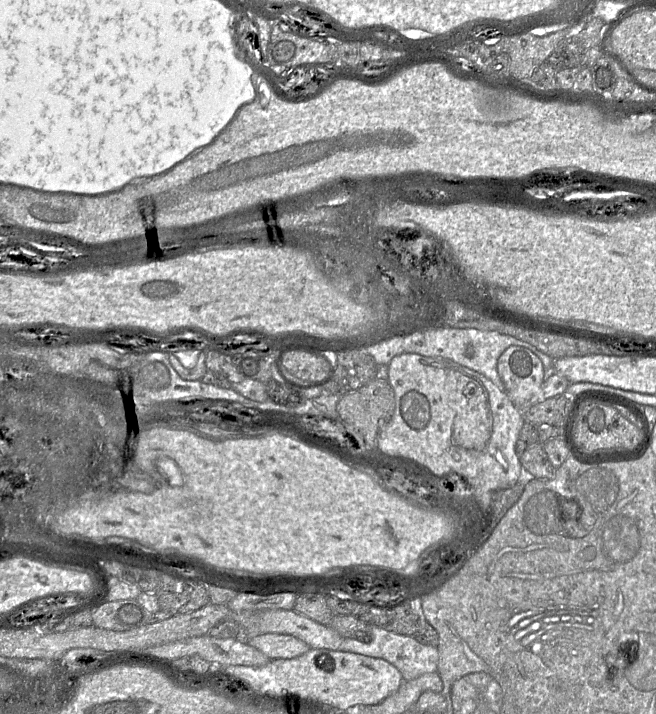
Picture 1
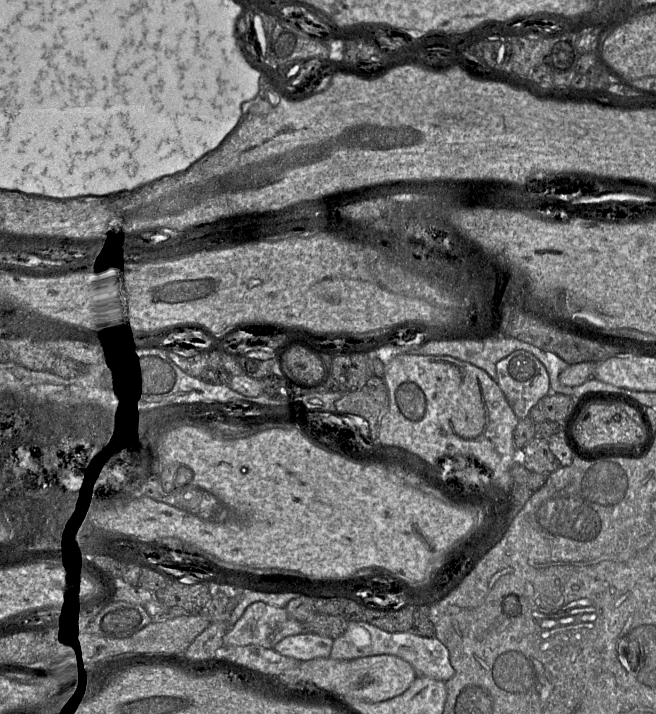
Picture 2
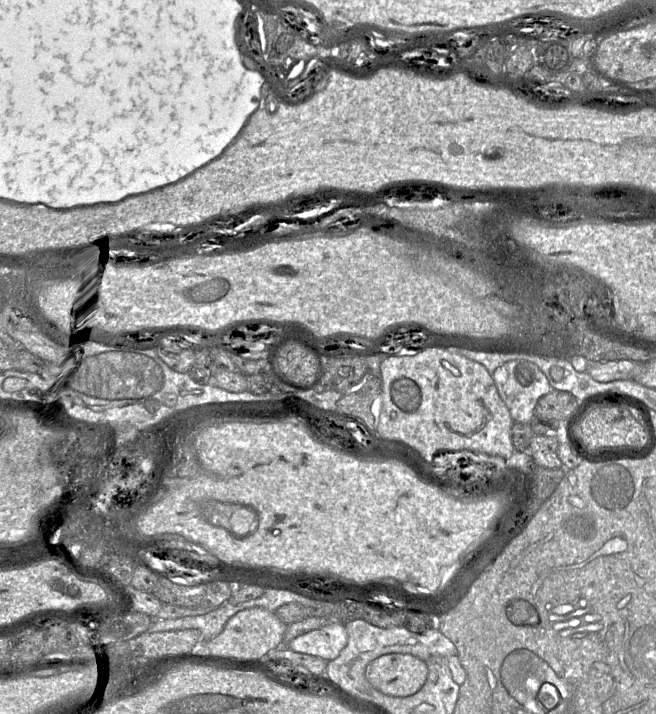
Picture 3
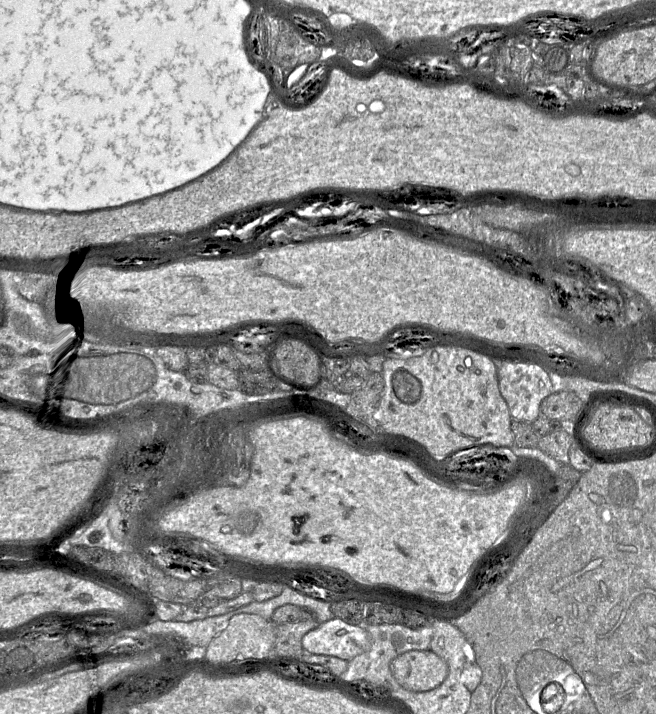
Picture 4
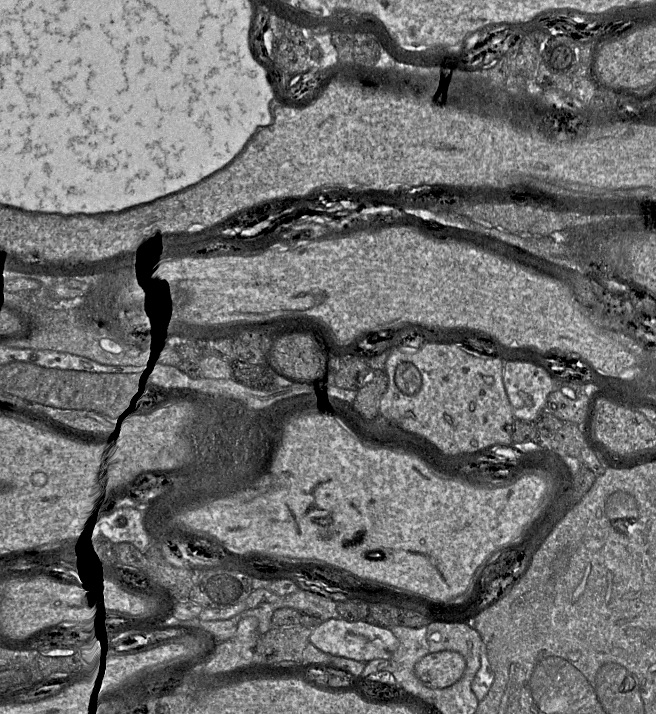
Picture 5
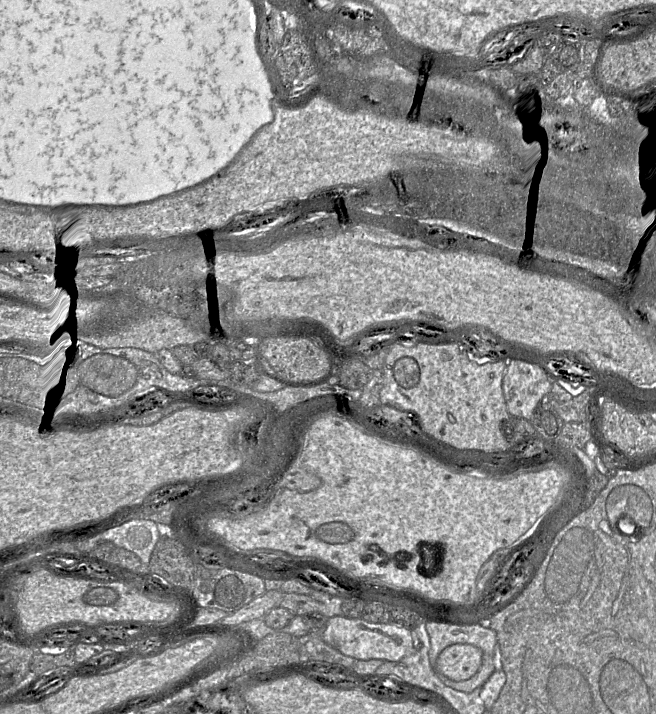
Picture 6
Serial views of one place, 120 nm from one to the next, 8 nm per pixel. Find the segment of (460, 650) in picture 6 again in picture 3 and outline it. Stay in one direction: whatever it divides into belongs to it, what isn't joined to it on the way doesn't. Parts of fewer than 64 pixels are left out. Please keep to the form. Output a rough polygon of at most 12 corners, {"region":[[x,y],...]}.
{"region":[[389,653],[368,664],[381,693],[407,697],[428,676],[426,661]]}

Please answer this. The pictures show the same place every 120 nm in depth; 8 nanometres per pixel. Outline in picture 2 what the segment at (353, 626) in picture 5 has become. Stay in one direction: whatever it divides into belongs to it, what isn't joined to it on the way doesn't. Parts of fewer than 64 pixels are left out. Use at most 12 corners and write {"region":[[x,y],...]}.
{"region":[[291,635],[274,649],[300,661],[330,657],[334,639]]}

